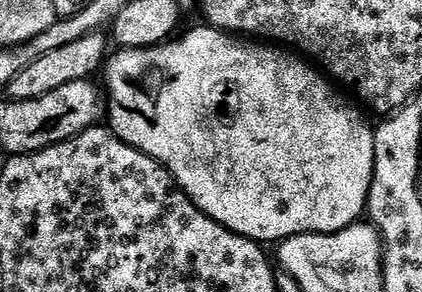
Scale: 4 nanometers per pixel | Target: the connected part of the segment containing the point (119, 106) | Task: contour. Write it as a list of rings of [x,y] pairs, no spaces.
[[[209,25],[204,26],[187,32],[182,39],[166,41],[160,47],[121,49],[116,52],[118,55],[113,53],[108,56],[103,68],[103,87],[107,92],[107,123],[113,134],[118,135],[127,145],[163,164],[172,173],[181,190],[187,193],[190,201],[204,215],[211,217],[216,223],[221,223],[228,231],[234,231],[255,243],[277,245],[296,235],[330,235],[358,222],[366,214],[373,187],[373,174],[376,169],[374,128],[369,128],[368,121],[355,108],[349,107],[348,101],[336,91],[338,88],[324,74],[317,75],[316,66],[308,67],[305,64],[308,62],[300,54],[277,45],[248,47],[247,44],[240,43],[245,41],[232,34],[218,31]]]

